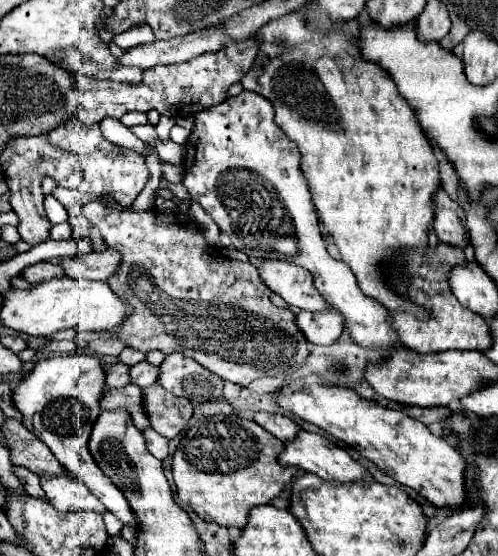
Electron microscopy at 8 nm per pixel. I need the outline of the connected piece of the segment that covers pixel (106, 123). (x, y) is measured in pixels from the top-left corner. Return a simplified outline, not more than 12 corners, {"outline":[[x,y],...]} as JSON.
{"outline":[[100,121],[102,135],[120,147],[146,155],[146,145],[120,123]]}

